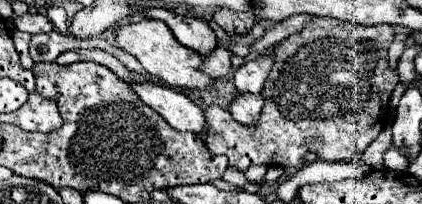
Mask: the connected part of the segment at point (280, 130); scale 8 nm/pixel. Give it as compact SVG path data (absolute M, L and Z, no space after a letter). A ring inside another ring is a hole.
M318 17L308 23L300 33L290 35L274 47L274 67L264 83L262 117L254 127L242 127L232 115L212 105L206 109L210 123L210 135L206 135L206 147L214 155L226 155L232 169L246 171L250 165L278 165L278 167L302 167L308 153L306 139L322 137L324 145L312 147L322 161L360 161L364 149L382 131L380 117L384 117L390 95L398 85L398 75L388 67L388 47L394 41L390 25L350 25L332 17Z

